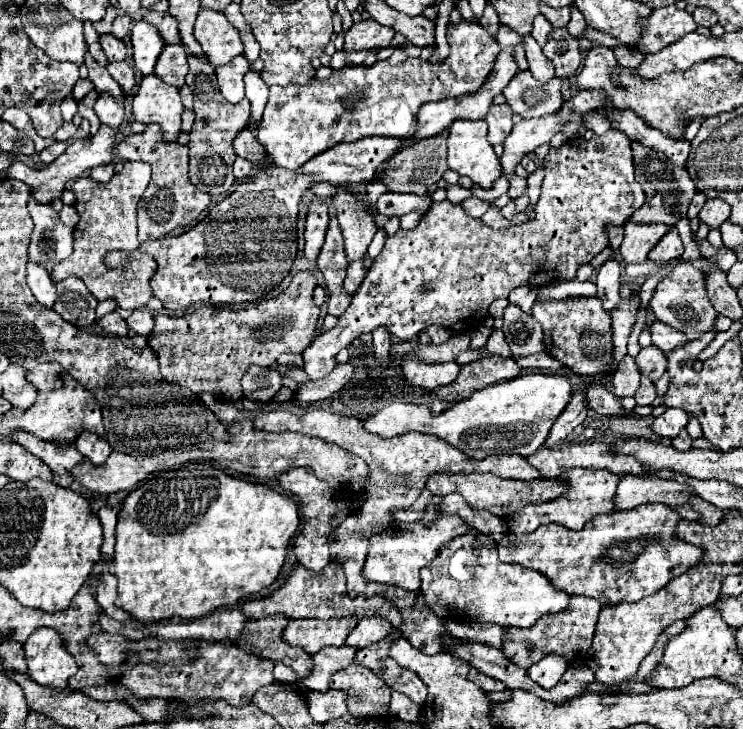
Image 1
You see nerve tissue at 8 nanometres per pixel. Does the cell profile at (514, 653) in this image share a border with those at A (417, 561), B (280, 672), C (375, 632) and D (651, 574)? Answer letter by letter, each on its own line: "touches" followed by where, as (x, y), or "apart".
A: apart
B: apart
C: apart
D: touches (588, 597)

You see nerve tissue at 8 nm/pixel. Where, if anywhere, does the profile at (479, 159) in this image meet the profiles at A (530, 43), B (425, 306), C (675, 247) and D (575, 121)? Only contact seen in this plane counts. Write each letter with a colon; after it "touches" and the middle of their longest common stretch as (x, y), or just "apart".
A: apart
B: apart
C: apart
D: touches (501, 166)

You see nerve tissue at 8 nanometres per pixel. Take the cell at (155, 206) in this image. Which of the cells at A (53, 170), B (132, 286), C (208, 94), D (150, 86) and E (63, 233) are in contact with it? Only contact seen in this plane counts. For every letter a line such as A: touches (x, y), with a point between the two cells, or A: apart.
A: touches (115, 147)
B: touches (143, 193)
C: touches (188, 176)
D: touches (162, 132)
E: apart

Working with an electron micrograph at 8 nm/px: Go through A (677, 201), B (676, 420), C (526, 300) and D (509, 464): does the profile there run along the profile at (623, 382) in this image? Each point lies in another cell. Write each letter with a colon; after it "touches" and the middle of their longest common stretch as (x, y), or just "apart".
A: apart
B: apart
C: apart
D: apart

